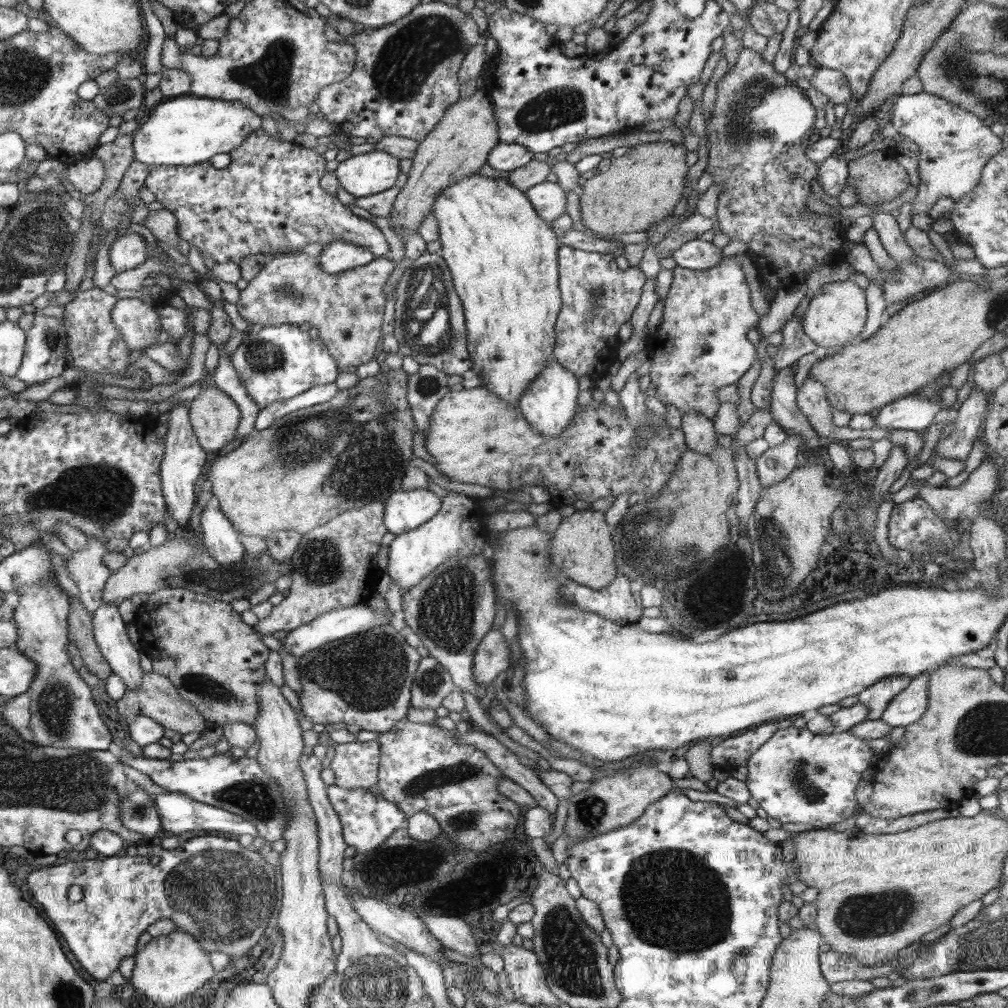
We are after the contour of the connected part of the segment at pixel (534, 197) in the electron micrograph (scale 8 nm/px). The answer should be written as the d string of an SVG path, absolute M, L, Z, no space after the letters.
M542 182L532 186L526 194L546 222L552 222L566 212L566 192L557 182Z

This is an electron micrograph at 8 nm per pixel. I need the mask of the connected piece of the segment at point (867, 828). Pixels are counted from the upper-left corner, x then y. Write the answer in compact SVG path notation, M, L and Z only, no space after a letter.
M936 809L910 816L903 816L896 819L874 818L864 810L860 812L856 819L856 829L864 834L896 834L906 832L913 828L918 828L933 820L942 820L947 814L952 814L948 809Z

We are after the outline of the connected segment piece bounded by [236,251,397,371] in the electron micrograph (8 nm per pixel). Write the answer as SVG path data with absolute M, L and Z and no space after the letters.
M302 251L276 255L240 291L237 309L246 322L256 327L290 323L300 326L308 322L319 330L320 340L344 371L347 366L358 367L376 356L386 304L384 286L396 265L391 258L377 257L366 266L326 274L319 258L311 258Z

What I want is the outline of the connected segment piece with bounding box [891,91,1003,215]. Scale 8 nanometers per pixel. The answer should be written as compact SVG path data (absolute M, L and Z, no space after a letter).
M924 91L898 95L891 125L897 133L918 145L920 185L917 187L918 196L912 200L912 215L926 214L944 196L958 202L970 195L980 183L985 164L1003 148L1003 138L993 134L990 126L972 112Z

